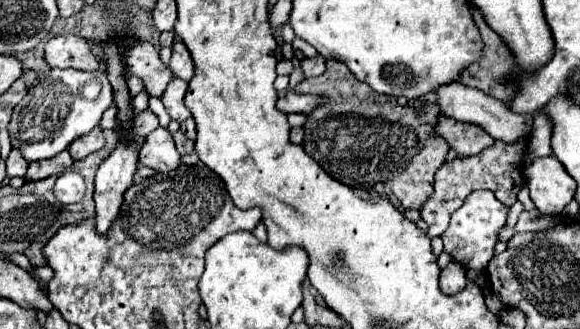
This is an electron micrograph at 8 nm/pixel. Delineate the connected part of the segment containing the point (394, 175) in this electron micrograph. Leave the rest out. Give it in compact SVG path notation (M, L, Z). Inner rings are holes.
M332 58L326 60L326 72L322 76L306 78L306 82L300 82L292 90L296 94L316 94L320 98L326 98L306 116L302 142L306 154L312 156L326 174L352 188L362 188L376 194L394 194L406 210L420 210L424 206L424 200L432 196L434 174L444 164L448 154L448 144L434 134L434 124L440 116L438 106L424 102L424 108L420 112L410 104L400 106L394 96L384 96L368 88L368 84L356 80L356 76L352 76L352 72L348 72L342 62Z

